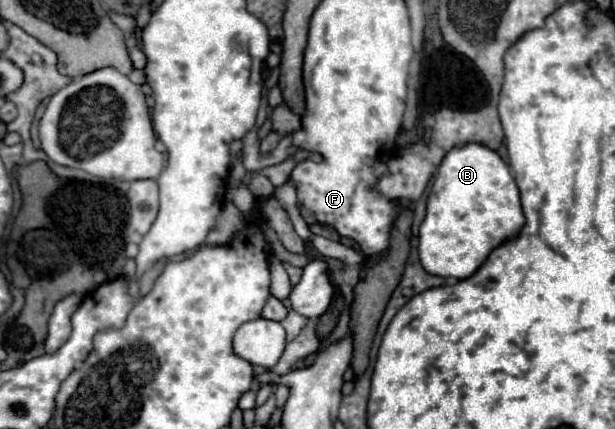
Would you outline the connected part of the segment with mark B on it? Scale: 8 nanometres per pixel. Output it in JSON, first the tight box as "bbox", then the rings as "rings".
{"bbox":[418,143,524,279],"rings":[[[466,143],[462,147],[452,147],[438,167],[432,191],[426,201],[426,217],[418,233],[420,263],[432,275],[466,279],[486,261],[492,249],[496,249],[506,239],[512,239],[522,229],[522,225],[524,213],[520,207],[520,193],[502,157],[482,143]]]}

